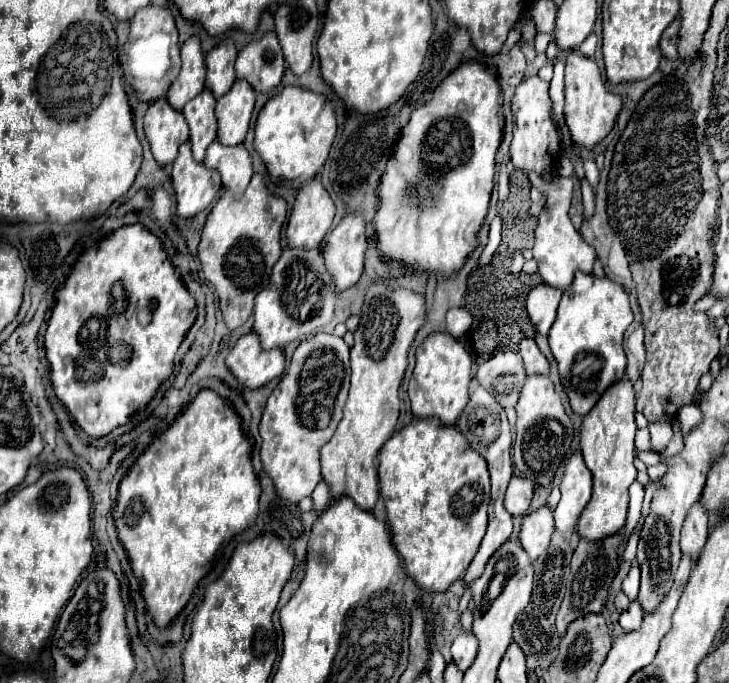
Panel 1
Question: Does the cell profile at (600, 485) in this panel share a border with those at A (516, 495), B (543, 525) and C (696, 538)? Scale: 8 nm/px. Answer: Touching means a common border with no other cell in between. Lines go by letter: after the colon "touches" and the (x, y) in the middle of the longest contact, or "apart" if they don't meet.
A: apart
B: apart
C: apart

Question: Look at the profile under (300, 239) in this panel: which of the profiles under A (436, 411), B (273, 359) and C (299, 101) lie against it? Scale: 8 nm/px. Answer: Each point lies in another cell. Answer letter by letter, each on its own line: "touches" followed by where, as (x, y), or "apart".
A: apart
B: apart
C: touches (306, 182)

